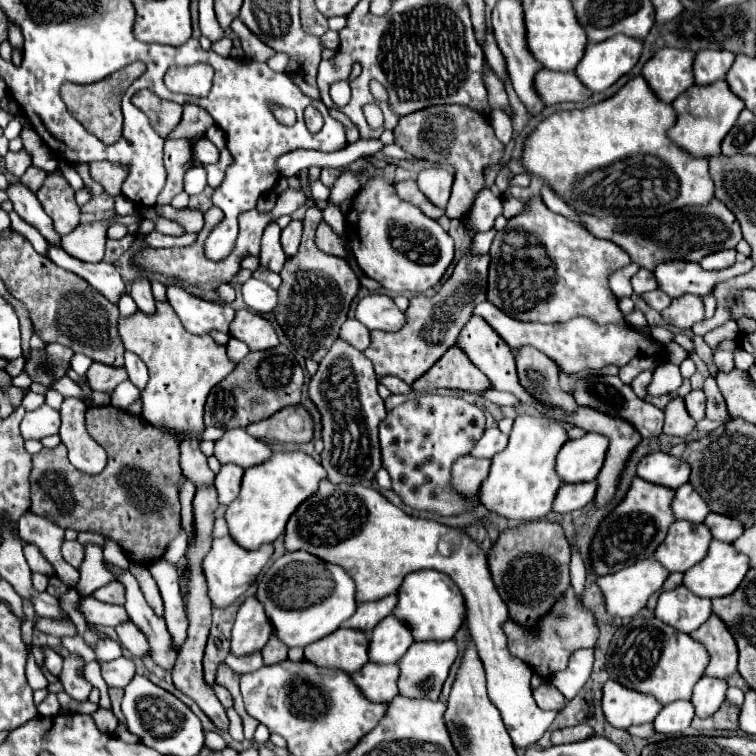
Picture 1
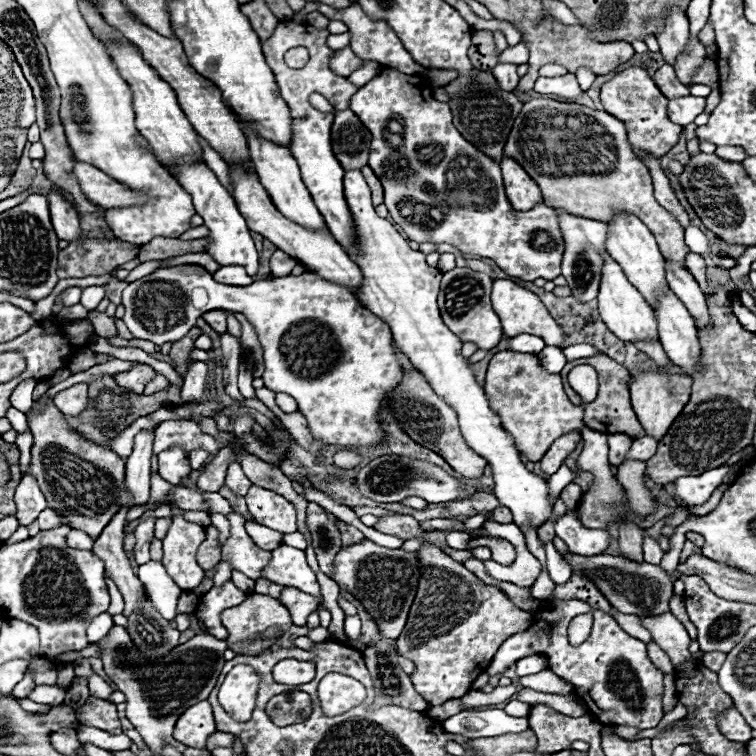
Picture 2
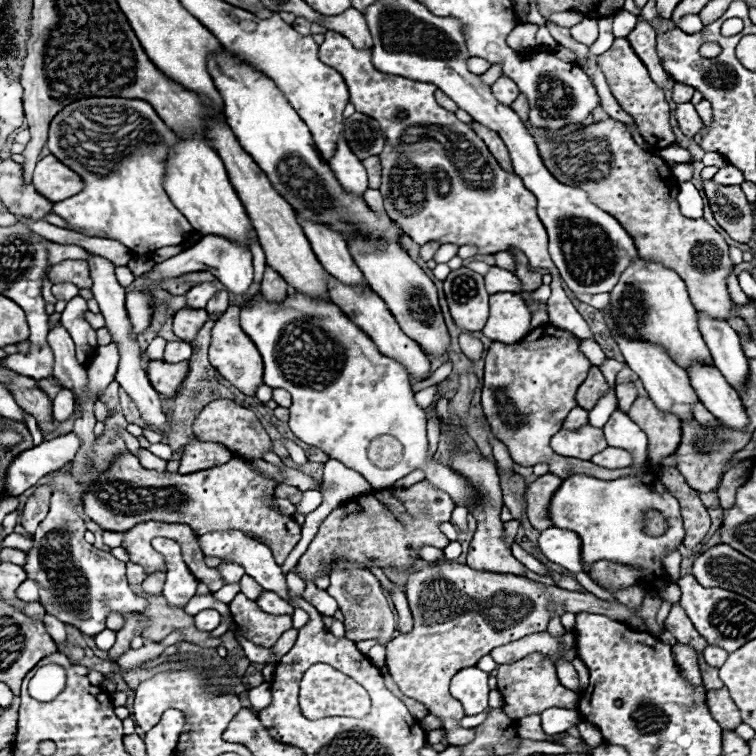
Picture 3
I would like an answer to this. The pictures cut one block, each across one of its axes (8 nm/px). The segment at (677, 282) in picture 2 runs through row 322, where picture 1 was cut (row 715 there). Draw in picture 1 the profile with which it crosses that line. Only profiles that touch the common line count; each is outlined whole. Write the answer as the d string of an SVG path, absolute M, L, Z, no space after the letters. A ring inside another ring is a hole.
M702 676L694 686L694 696L692 696L696 716L700 718L712 716L716 708L720 708L722 702L726 700L726 690L728 690L728 680Z

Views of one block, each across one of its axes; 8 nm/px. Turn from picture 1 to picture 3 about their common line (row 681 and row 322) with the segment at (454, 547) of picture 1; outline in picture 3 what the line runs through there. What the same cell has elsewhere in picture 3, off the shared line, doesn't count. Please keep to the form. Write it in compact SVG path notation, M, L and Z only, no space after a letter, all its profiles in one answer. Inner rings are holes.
M502 292L490 296L490 316L484 336L494 342L520 342L530 330L530 310L520 294Z

